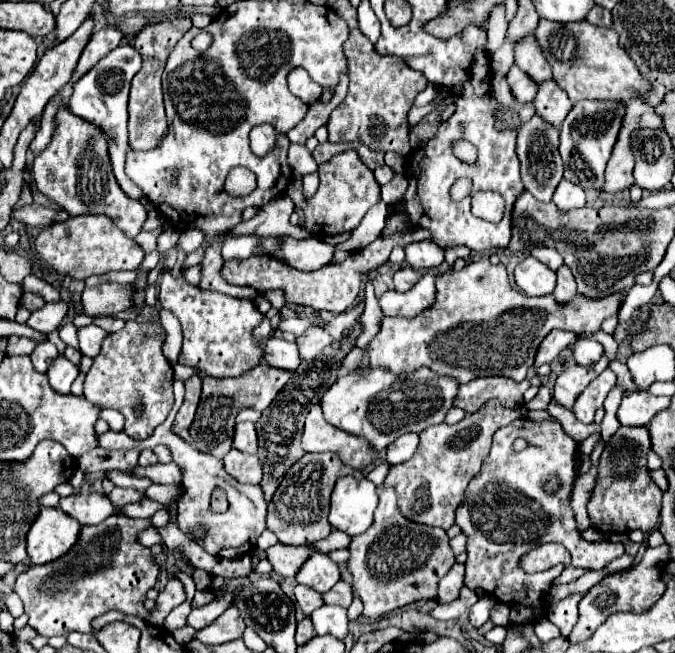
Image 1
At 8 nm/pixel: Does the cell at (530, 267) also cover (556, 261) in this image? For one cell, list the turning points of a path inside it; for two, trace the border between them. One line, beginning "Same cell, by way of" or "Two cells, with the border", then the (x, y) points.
Two cells, with the border (531, 255), (535, 256), (538, 260), (540, 260), (542, 264), (548, 266), (548, 268), (551, 271), (553, 271), (553, 273), (557, 273)

